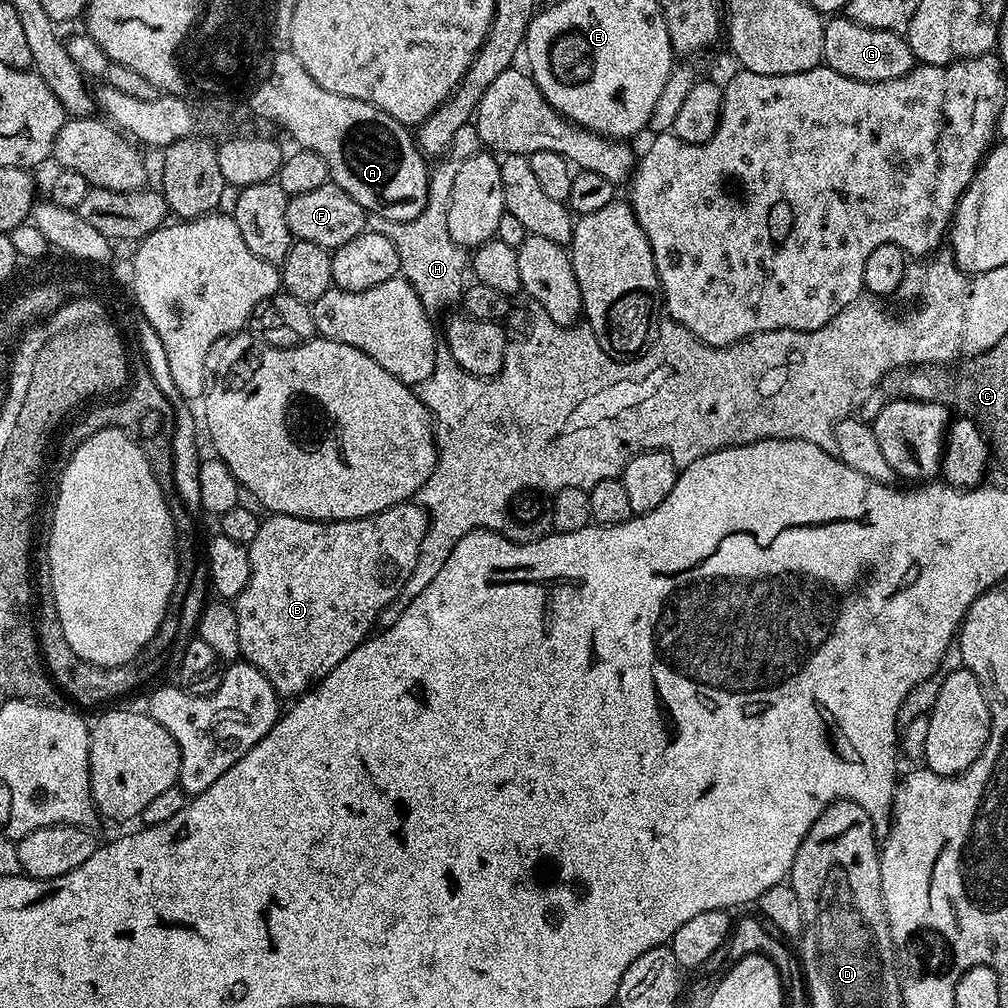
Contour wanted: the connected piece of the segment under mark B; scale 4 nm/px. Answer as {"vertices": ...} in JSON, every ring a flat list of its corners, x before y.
{"vertices":[[416,502,395,504,393,508,387,508,378,514,357,520,303,520,297,516,275,514,261,519,258,535,254,537,252,544,247,545,250,558,250,580,246,582,246,590,242,590,242,594,237,596,234,601,234,607,238,614,238,646,241,657,258,670,262,670,262,674,266,674,266,678,270,682,270,686,274,686,277,696,296,698,309,691,324,677,330,675,338,666,338,662,342,662,342,658,346,658,350,654,350,650,354,650,362,641,368,639,374,625,380,619,380,611,390,602,394,602,394,598,398,598,398,594,404,591,406,582,414,570,414,562,418,562,418,550,422,550,422,538,426,538,427,529,428,514]]}

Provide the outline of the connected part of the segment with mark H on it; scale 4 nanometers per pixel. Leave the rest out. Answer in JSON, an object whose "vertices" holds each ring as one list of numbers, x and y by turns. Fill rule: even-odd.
{"vertices":[[469,123,466,126,462,126,461,129,457,131,456,134,454,134,454,141,451,143,451,146,448,151,448,157,445,157,444,159,441,159,437,164,439,164,437,167,436,165,431,169,431,172,429,173,429,181,428,181,428,192,427,192,427,202,426,206,423,207,423,210,421,214,418,214,418,216,414,220,407,220,404,223,395,223,392,220,384,219,380,215,374,215,370,214,367,217,366,220,366,226,367,229,371,232,381,233,384,237,390,238,391,242,394,244,394,248,398,253,399,258,399,264,400,264,400,272,403,276,403,279,408,280,412,285,414,286,414,290,417,294,420,295,420,301,422,302,422,306,425,308,425,310,428,311,429,316,436,318,439,317,438,314,440,311,443,310,444,307,447,306,448,303,451,302,451,300,459,301,462,296,462,289,465,287,466,279,464,280,464,272,466,276,466,271,468,268,468,254,467,251,463,248,461,248,460,245,456,244,453,240,453,238,450,236,449,232,449,200,450,200,450,194,453,192,453,186,454,186,454,179,455,175,458,172,458,166,461,164,462,161,465,161,466,158,472,157,474,153,481,151,482,145,480,143,480,135,477,134,477,130,475,128,475,125,473,123]]}

